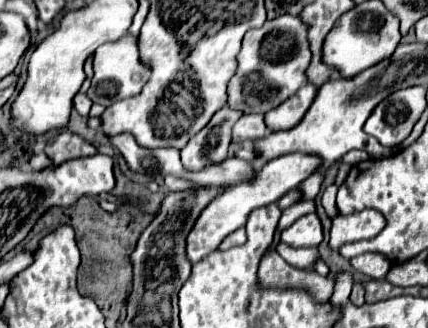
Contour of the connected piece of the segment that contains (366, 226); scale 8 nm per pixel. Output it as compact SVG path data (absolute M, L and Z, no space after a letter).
M361 210L351 216L337 214L333 218L329 246L331 246L331 250L337 252L339 246L343 246L347 242L375 238L375 234L379 234L379 230L383 230L383 226L385 226L385 218L383 218L383 214L379 214L375 210Z

